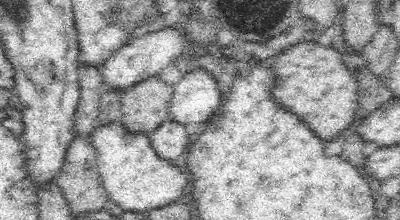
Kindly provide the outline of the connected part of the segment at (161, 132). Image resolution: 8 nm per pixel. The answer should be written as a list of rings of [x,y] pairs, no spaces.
[[[172,118],[162,121],[149,134],[157,154],[168,160],[186,154],[193,139],[192,127]]]

